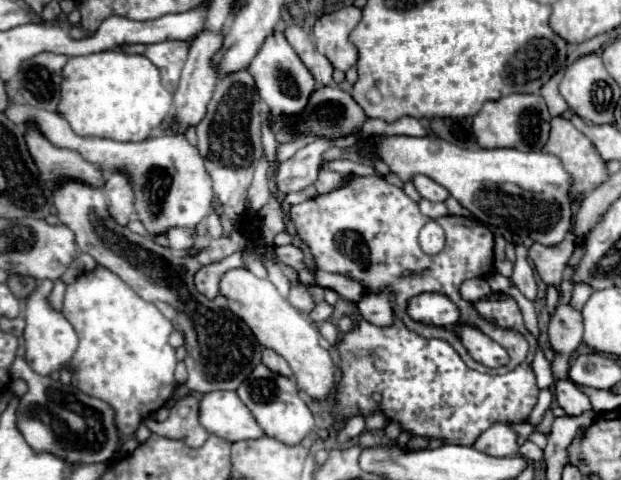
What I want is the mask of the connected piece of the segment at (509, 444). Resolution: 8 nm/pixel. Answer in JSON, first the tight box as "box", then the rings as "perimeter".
{"box":[474,423,518,457],"perimeter":[[[496,423],[490,429],[486,429],[476,441],[474,441],[474,449],[492,455],[492,457],[510,457],[518,451],[516,445],[516,433],[504,425],[504,423]]]}

